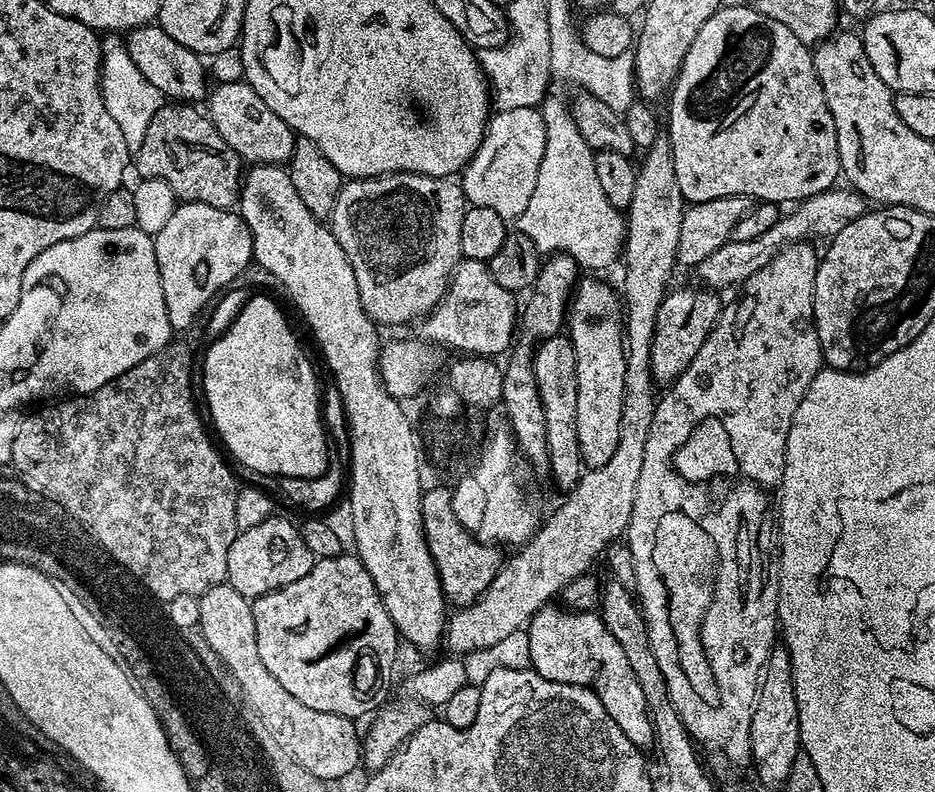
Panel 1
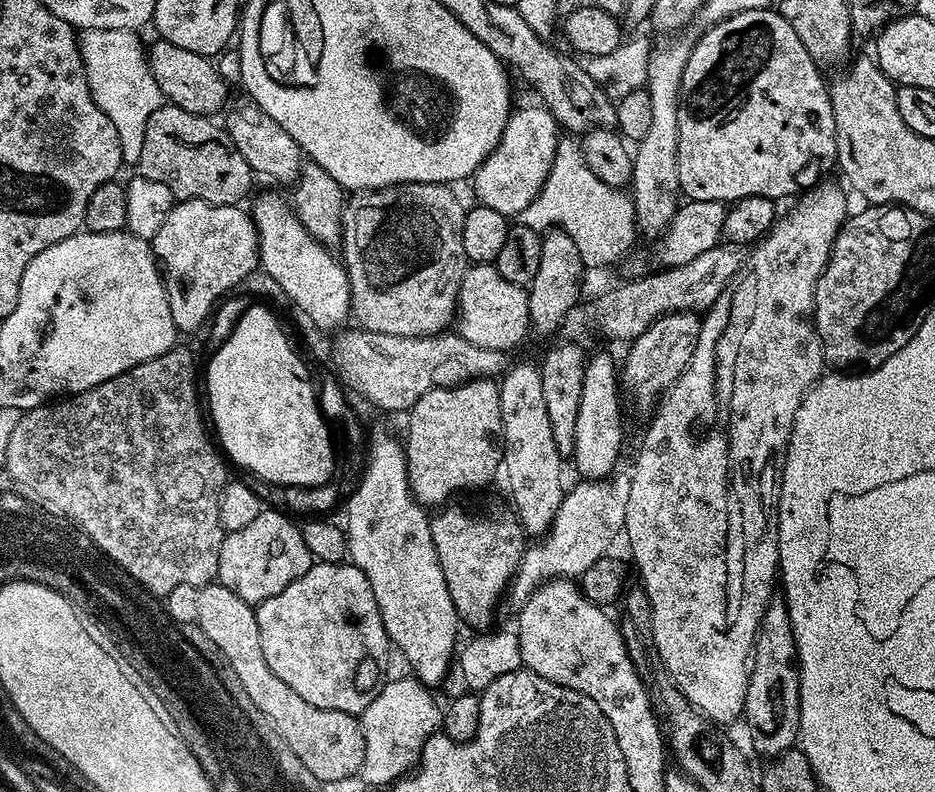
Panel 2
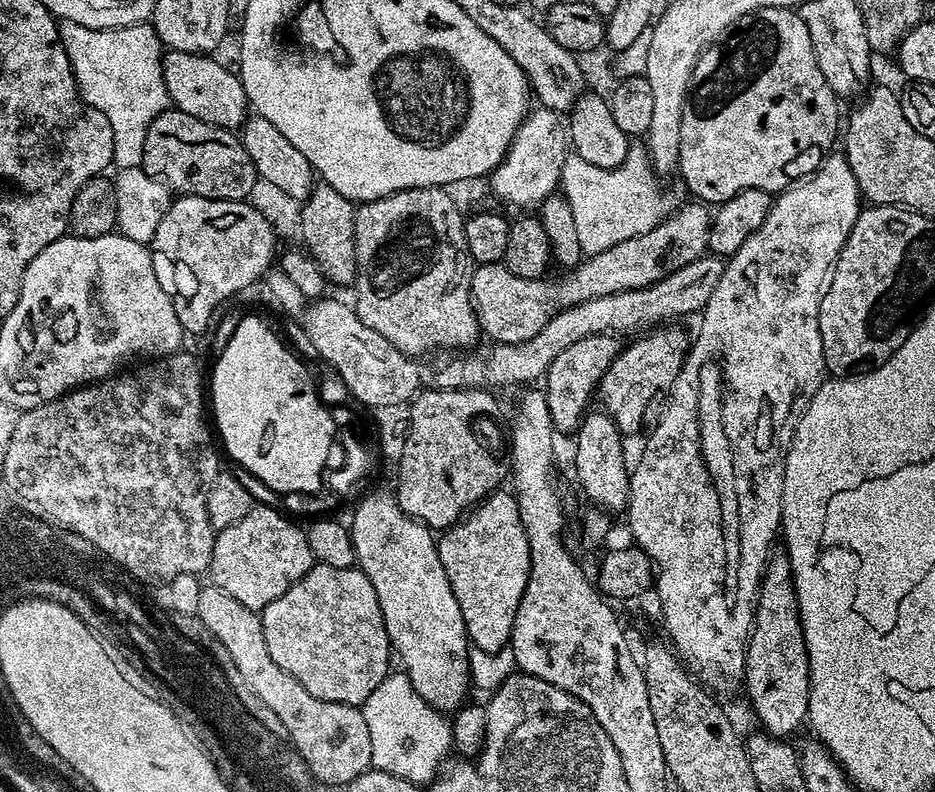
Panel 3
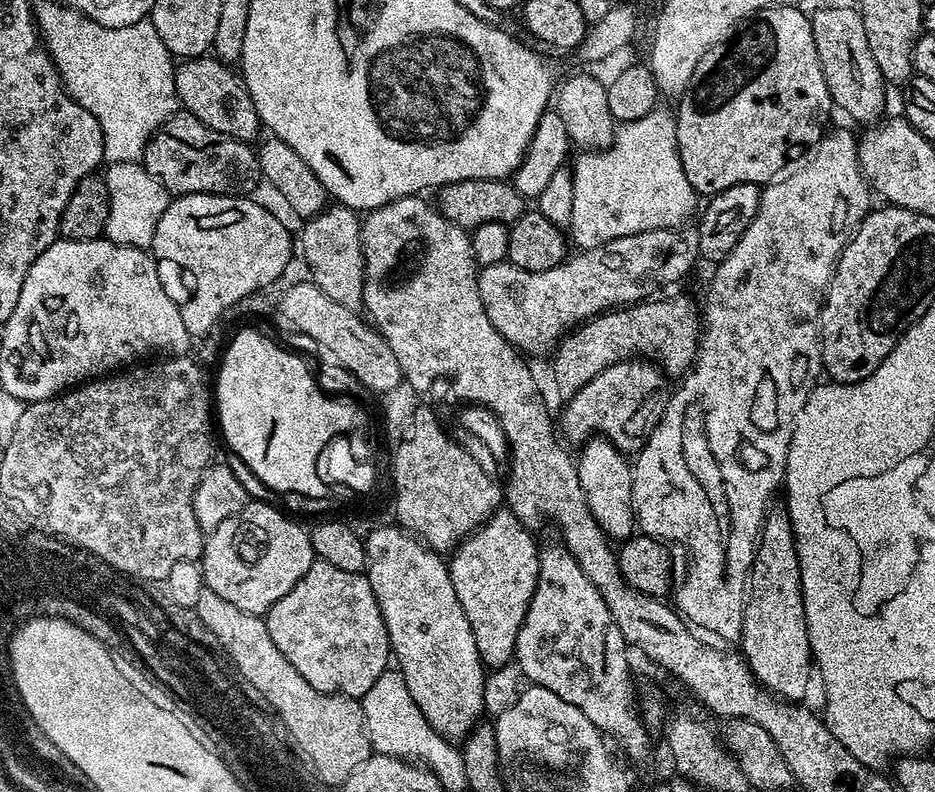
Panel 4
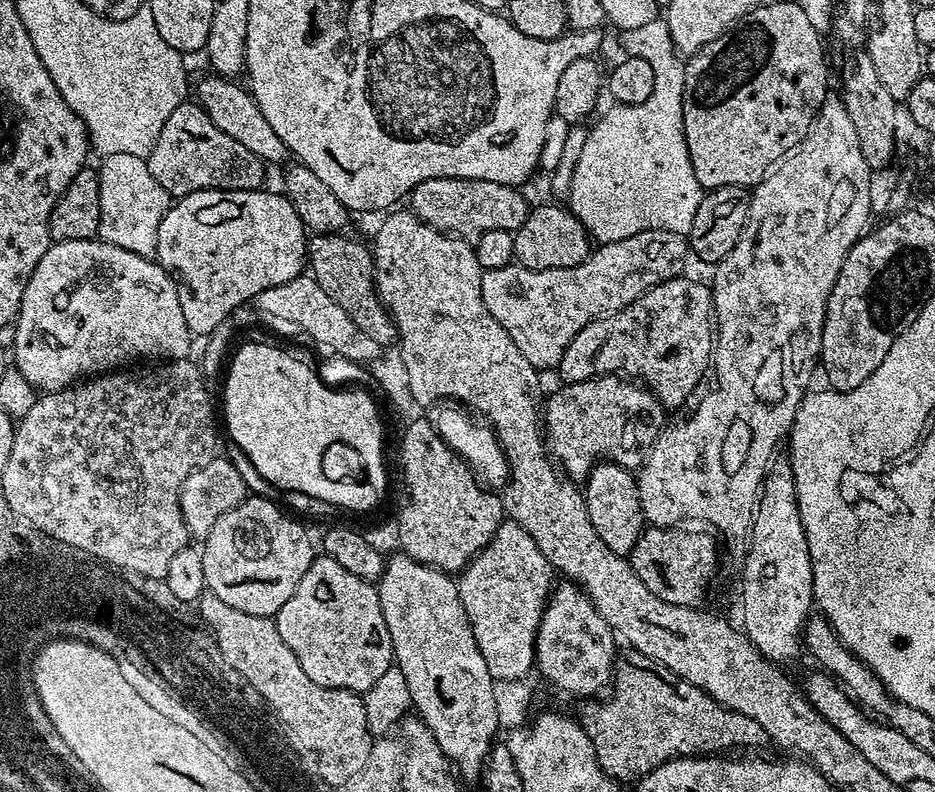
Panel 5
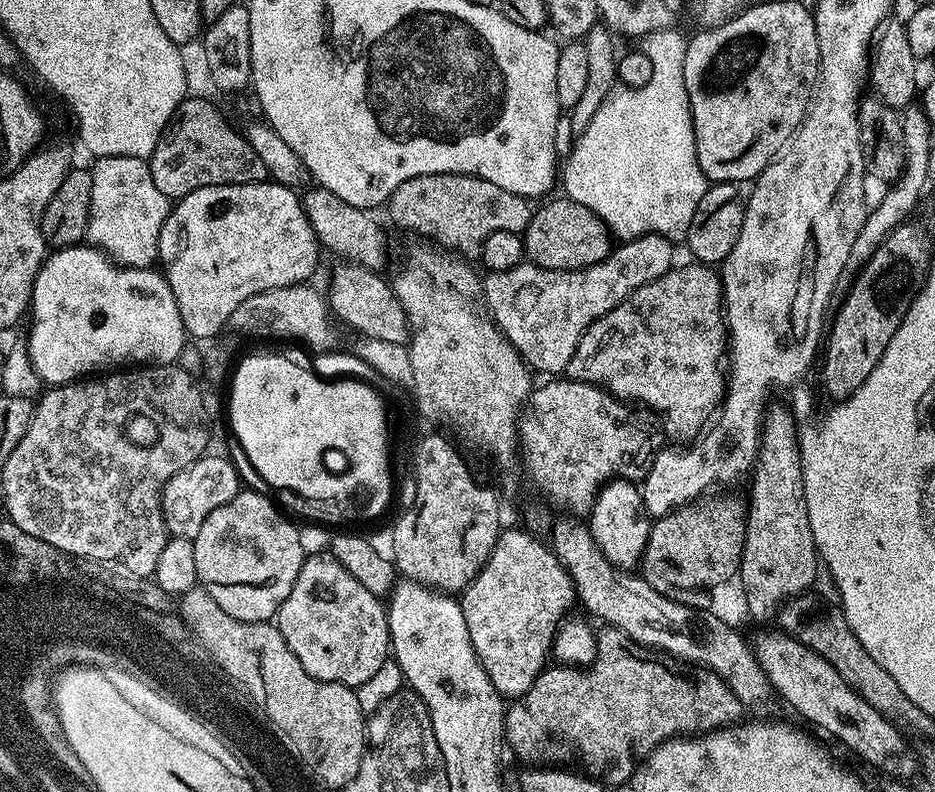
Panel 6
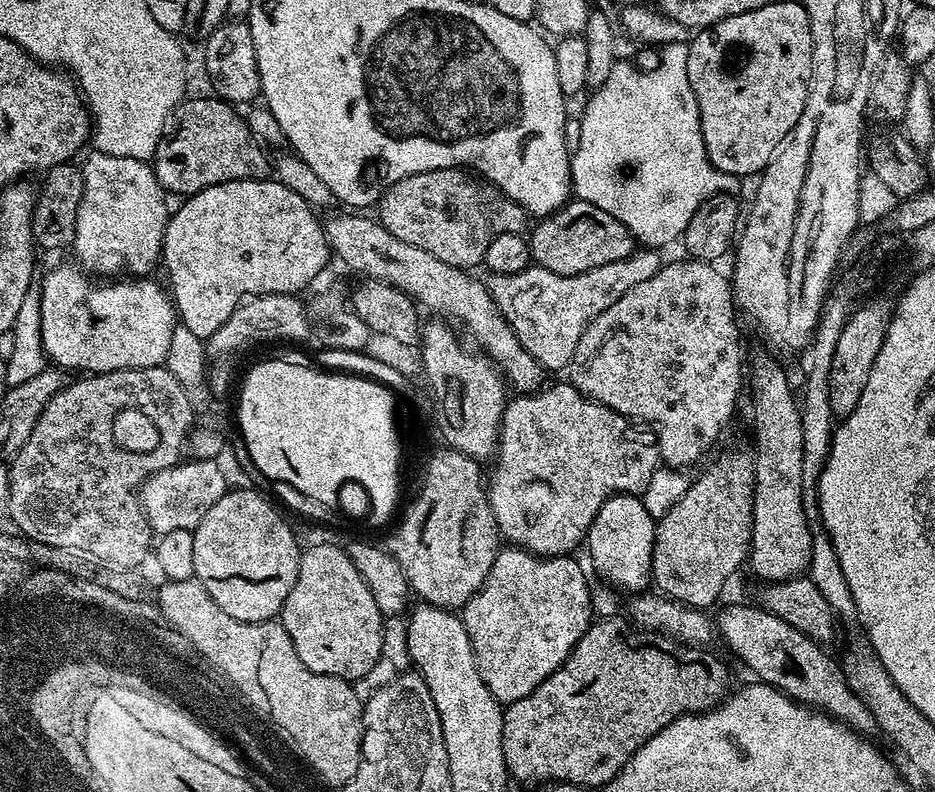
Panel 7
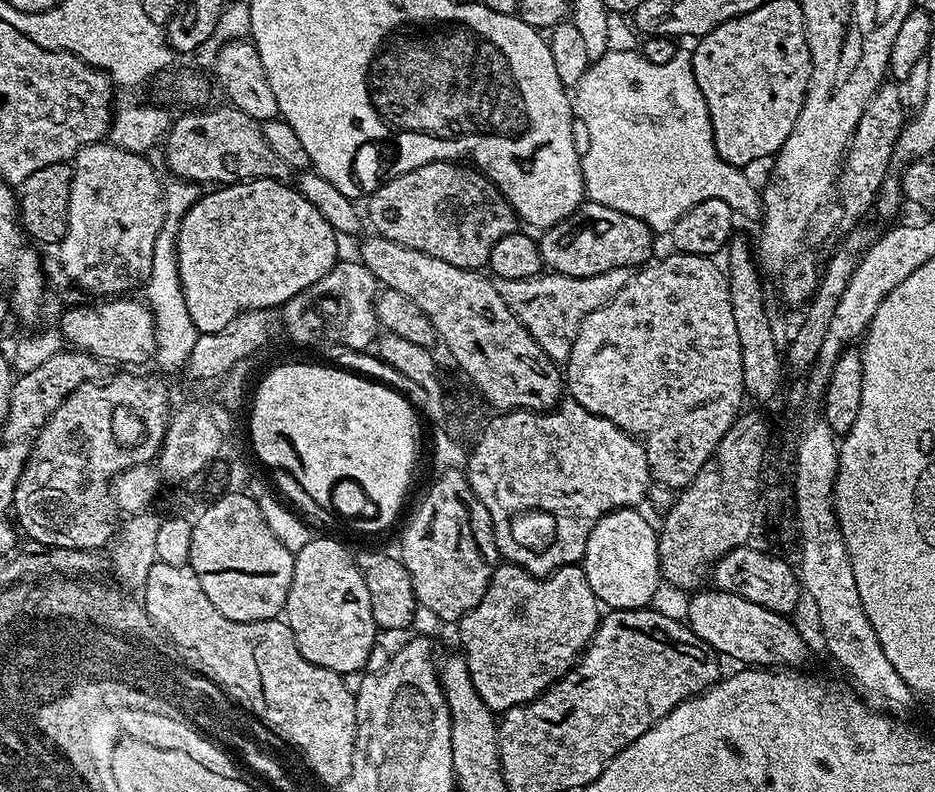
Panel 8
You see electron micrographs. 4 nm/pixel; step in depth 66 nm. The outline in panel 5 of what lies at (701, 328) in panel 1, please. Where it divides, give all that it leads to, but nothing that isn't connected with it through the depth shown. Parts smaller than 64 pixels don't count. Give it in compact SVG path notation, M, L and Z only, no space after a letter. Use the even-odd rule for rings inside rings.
M616 374L596 376L592 380L564 384L549 400L547 397L542 408L542 431L553 461L562 465L565 476L577 482L584 482L594 465L601 462L617 464L629 470L639 469L643 464L644 457L648 455L652 443L660 434L660 429L665 427L666 408L647 387L639 383L631 384L628 380L631 379L621 378Z

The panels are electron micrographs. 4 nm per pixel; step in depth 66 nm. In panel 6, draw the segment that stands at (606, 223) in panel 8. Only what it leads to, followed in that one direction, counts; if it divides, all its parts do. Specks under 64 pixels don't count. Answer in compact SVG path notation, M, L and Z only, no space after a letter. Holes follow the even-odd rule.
M567 198L559 199L549 199L547 202L544 202L549 202L549 204L544 204L541 208L537 207L533 211L530 222L522 234L524 237L525 257L540 268L566 270L567 272L585 268L586 266L594 266L598 262L602 262L610 255L614 247L614 237L602 222L602 218L598 218L598 214L594 214L592 210L586 210L586 206L582 206L578 202Z

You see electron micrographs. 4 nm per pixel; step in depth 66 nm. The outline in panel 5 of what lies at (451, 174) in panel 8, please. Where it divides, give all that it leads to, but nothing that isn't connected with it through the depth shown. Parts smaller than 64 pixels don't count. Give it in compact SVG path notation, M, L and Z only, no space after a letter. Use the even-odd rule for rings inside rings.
M430 178L416 184L410 193L411 211L416 217L440 232L461 238L475 238L486 234L486 230L506 230L516 233L526 222L530 203L519 187L485 180L463 180L462 178Z

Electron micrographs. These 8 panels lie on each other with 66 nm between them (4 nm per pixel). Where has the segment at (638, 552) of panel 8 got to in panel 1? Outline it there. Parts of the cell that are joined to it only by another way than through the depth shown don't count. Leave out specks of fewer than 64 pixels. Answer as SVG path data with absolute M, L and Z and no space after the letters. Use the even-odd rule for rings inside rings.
M581 279L572 293L567 331L574 346L578 378L578 446L588 468L610 462L618 447L619 422L622 417L625 356L625 325L622 323L622 300L608 284Z

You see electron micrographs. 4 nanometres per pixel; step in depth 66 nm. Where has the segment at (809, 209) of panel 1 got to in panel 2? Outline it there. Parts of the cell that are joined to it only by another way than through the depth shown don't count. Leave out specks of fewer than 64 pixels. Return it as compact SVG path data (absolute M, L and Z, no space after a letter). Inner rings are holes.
M721 242L710 250L698 254L686 266L664 268L653 276L644 276L641 280L632 280L621 288L612 288L593 300L585 299L577 302L560 323L559 335L568 342L583 341L583 336L593 332L596 336L605 336L608 340L637 340L643 332L647 332L655 320L671 312L695 312L703 314L732 283L732 279L740 273L742 263L741 249Z

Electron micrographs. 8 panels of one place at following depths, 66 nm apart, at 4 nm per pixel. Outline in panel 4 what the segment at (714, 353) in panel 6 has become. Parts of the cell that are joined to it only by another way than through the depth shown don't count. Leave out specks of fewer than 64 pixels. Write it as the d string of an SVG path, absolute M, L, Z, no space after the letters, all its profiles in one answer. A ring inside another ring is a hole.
M668 296L665 300L649 298L615 310L601 312L599 316L584 321L575 330L568 333L559 341L555 349L556 357L552 360L552 376L556 379L556 388L564 398L574 395L590 378L602 374L610 366L620 364L624 360L643 358L657 365L665 377L680 378L696 363L696 353L700 346L700 333L702 331L702 316L695 304L688 296Z

